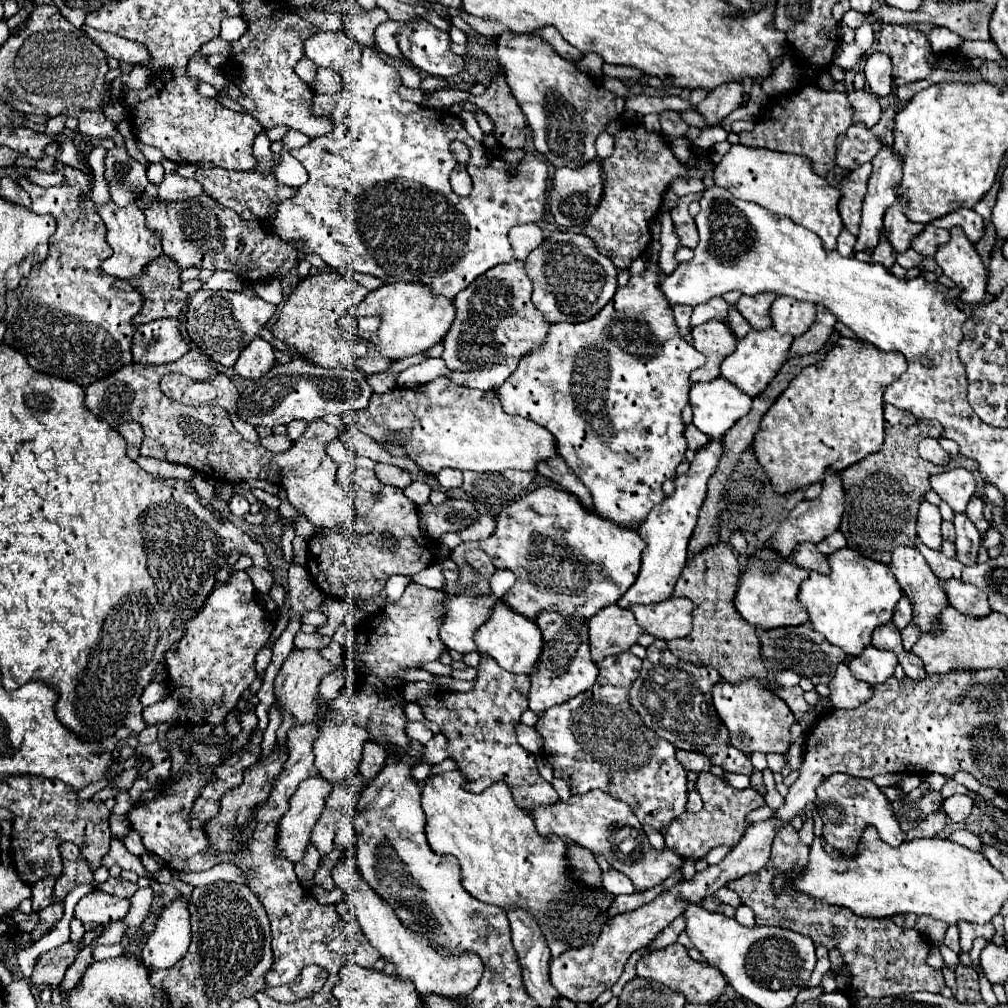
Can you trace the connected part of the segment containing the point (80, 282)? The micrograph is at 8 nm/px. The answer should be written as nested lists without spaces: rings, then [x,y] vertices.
[[[56,163],[54,169],[64,175],[64,181],[56,187],[40,187],[22,175],[16,177],[16,183],[32,199],[30,209],[34,213],[50,213],[56,219],[58,229],[54,237],[50,237],[48,257],[40,265],[34,265],[30,275],[24,277],[16,289],[6,293],[8,309],[2,317],[2,321],[6,323],[4,343],[20,351],[34,371],[78,383],[80,387],[88,387],[90,383],[104,379],[130,363],[130,335],[136,329],[130,319],[140,311],[142,299],[130,283],[122,283],[120,279],[110,279],[102,275],[100,263],[102,259],[110,257],[110,247],[106,243],[106,227],[102,225],[100,215],[90,213],[90,205],[94,205],[88,197],[92,186],[90,173],[60,163]]]

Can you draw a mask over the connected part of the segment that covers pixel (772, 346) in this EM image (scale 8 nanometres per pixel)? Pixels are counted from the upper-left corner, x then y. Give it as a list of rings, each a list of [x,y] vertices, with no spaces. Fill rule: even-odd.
[[[774,327],[764,331],[750,331],[746,337],[738,339],[736,351],[724,359],[722,377],[732,385],[736,385],[740,391],[744,391],[748,397],[760,395],[768,387],[768,383],[776,377],[780,367],[786,363],[792,341],[794,337],[780,335]]]

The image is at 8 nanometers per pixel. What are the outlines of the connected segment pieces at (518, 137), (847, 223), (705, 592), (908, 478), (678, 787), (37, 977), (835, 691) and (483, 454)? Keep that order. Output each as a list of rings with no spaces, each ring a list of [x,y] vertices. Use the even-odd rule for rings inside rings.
[[[502,71],[492,79],[490,87],[482,95],[470,97],[470,101],[492,119],[494,123],[492,135],[504,149],[524,149],[526,147],[528,123],[516,99],[510,95],[510,87]]]
[[[864,163],[862,167],[850,171],[844,181],[840,183],[840,201],[838,201],[838,213],[842,217],[844,227],[858,235],[860,225],[860,213],[862,213],[862,199],[866,195],[866,183],[870,179],[872,163]]]
[[[724,543],[716,547],[708,547],[702,553],[688,559],[682,577],[676,583],[674,595],[688,597],[694,603],[692,609],[692,633],[686,639],[668,641],[668,649],[678,657],[694,665],[712,667],[720,673],[728,683],[742,683],[746,679],[756,679],[764,683],[766,667],[760,655],[760,641],[756,635],[756,627],[746,623],[736,607],[734,593],[738,587],[740,565],[736,555]]]
[[[916,425],[888,427],[880,453],[874,453],[840,473],[844,485],[844,515],[840,531],[844,533],[850,549],[872,561],[888,565],[892,561],[892,551],[898,545],[916,545],[916,515],[924,495],[930,491],[932,475],[954,467],[966,467],[968,471],[976,471],[978,467],[964,455],[952,457],[946,467],[926,463],[918,457],[918,443],[922,439],[924,435]]]
[[[622,653],[604,659],[598,669],[598,679],[590,691],[576,695],[570,703],[562,703],[562,707],[550,707],[550,711],[538,719],[534,729],[544,739],[544,757],[552,765],[554,777],[570,783],[572,793],[588,793],[598,787],[604,793],[624,801],[640,823],[648,823],[660,831],[666,823],[686,811],[686,771],[676,761],[676,747],[664,739],[658,739],[658,735],[644,725],[636,709],[630,707],[630,687],[640,675],[642,661],[632,653]]]
[[[104,925],[96,927],[94,931],[86,931],[80,943],[70,943],[70,941],[68,941],[68,943],[56,947],[56,949],[52,949],[52,951],[40,955],[30,977],[31,983],[34,983],[34,985],[58,986],[62,983],[62,979],[64,979],[66,969],[74,963],[76,955],[78,955],[84,947],[88,947],[90,943],[94,943],[102,933],[104,933]]]
[[[842,663],[842,667],[838,667],[838,671],[830,679],[828,687],[832,691],[830,701],[836,709],[854,709],[872,697],[872,687],[868,683],[862,683],[860,679],[856,679],[850,673],[846,663]]]
[[[446,377],[430,381],[418,387],[394,387],[388,393],[372,395],[370,405],[362,411],[356,411],[352,423],[364,435],[376,439],[386,447],[388,453],[398,457],[410,457],[426,473],[436,475],[442,467],[452,467],[460,471],[480,471],[480,473],[502,473],[506,469],[518,471],[536,471],[540,461],[556,457],[556,439],[554,435],[540,427],[534,421],[528,421],[520,415],[508,415],[502,411],[496,391],[470,389],[452,383]]]

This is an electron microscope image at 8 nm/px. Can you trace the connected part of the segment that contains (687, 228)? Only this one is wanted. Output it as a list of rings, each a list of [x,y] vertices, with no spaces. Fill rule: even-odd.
[[[686,195],[684,199],[680,199],[678,207],[672,209],[672,221],[674,221],[674,229],[676,229],[676,235],[680,239],[680,245],[682,247],[690,247],[694,249],[696,243],[698,243],[698,231],[694,227],[694,219],[690,217],[688,213],[688,205],[694,201],[692,195]]]

